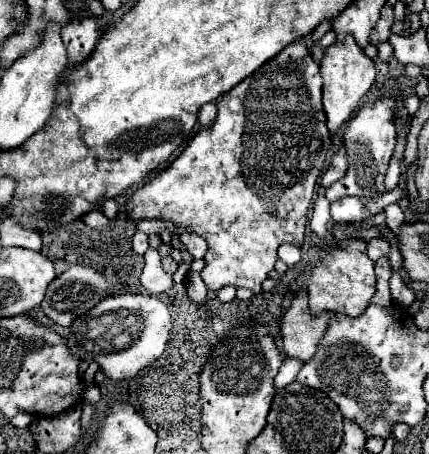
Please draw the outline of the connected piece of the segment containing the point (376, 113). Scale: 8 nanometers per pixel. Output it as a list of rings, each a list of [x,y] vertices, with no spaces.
[[[384,95],[362,105],[344,127],[344,147],[348,151],[348,173],[326,189],[328,201],[342,197],[376,197],[384,193],[384,175],[396,145],[396,97]]]

